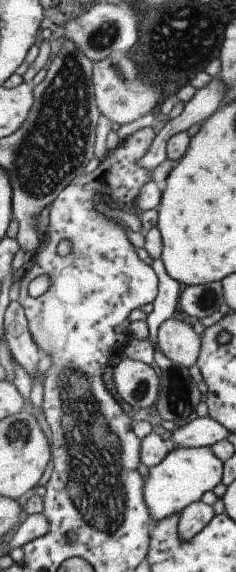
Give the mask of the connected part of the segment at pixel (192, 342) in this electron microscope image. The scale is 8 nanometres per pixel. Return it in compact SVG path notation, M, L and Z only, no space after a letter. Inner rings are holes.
M171 316L159 326L157 346L168 360L189 369L196 364L200 336L195 334L191 326Z

